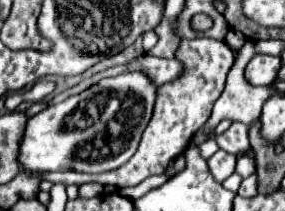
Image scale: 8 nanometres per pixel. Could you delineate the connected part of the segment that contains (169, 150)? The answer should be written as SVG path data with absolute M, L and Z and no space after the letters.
M207 37L193 39L193 41L183 39L175 57L181 59L181 63L185 65L185 71L179 79L157 87L157 99L155 99L151 123L143 131L137 153L123 167L117 167L115 171L103 171L103 173L75 173L75 171L45 173L43 179L53 181L53 183L65 183L65 185L81 185L81 183L93 181L101 185L127 187L127 185L141 183L149 175L163 173L167 163L185 151L195 131L201 129L211 117L211 107L219 99L225 87L225 77L235 61L235 53L231 53L231 49L223 41L215 41Z

